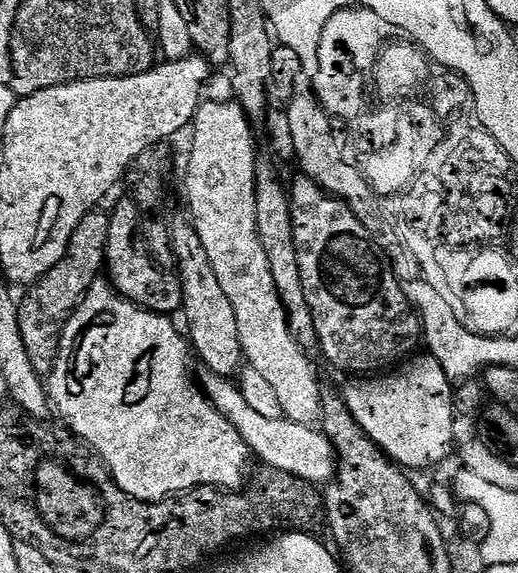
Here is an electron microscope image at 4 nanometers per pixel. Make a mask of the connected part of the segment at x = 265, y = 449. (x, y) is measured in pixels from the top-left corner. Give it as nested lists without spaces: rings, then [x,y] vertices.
[[[207,373],[205,377],[200,380],[201,391],[208,398],[209,401],[215,406],[224,417],[235,427],[242,438],[247,442],[249,451],[256,457],[256,455],[262,460],[260,461],[267,467],[280,469],[284,473],[290,473],[291,476],[302,478],[304,481],[310,481],[317,486],[329,483],[335,477],[335,469],[337,466],[337,460],[335,458],[335,452],[331,442],[326,439],[324,434],[311,425],[302,423],[294,423],[287,418],[282,419],[270,419],[265,418],[262,414],[259,414],[255,409],[251,409],[247,405],[246,398],[243,398],[242,392],[237,383],[230,381],[227,377],[214,375]]]

